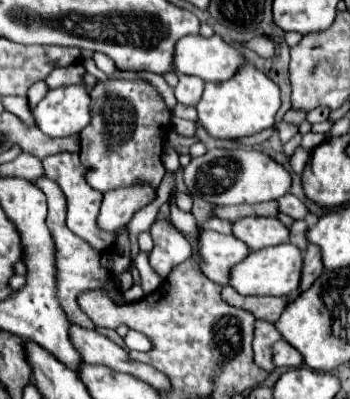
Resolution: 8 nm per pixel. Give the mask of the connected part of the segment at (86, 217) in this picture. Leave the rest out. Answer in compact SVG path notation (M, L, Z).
M58 153L58 155L48 155L42 159L42 165L44 165L44 173L54 179L66 199L68 199L68 217L66 217L66 223L68 223L68 229L76 235L80 235L82 239L86 239L92 247L96 247L98 251L108 251L114 243L116 243L116 235L106 235L104 231L98 231L98 225L96 225L96 217L98 217L98 211L100 211L100 203L102 203L102 193L92 189L86 179L84 179L84 173L86 169L82 167L80 159L78 159L78 153Z

